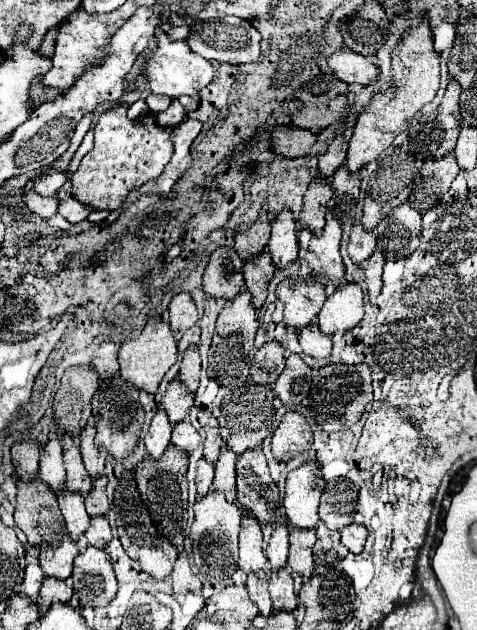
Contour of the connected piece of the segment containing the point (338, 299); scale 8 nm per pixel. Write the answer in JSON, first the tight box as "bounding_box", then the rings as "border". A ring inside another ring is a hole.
{"bounding_box":[318,284,364,336],"border":[[[358,284],[336,288],[318,314],[318,328],[326,336],[352,330],[364,316],[362,290]]]}

